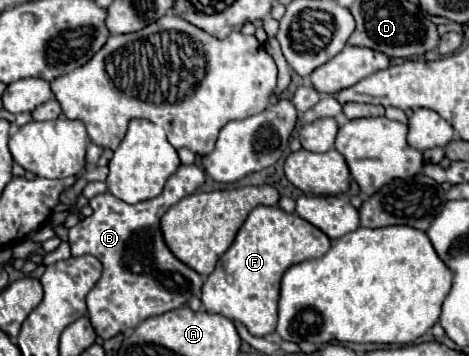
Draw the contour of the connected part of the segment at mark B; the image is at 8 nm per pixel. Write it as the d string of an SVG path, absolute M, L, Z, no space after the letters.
M199 163L181 165L167 179L159 197L137 205L121 203L107 191L89 201L93 207L91 217L85 217L69 229L71 255L93 255L103 263L101 279L87 295L89 319L99 337L111 339L119 333L133 331L141 321L179 309L191 297L201 295L203 277L171 253L161 233L161 217L171 205L197 191L205 183L205 177Z

